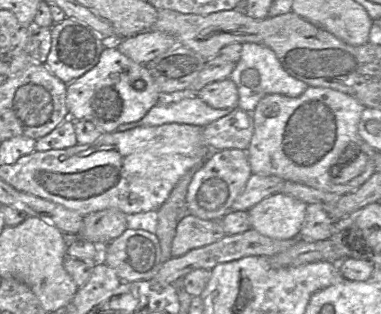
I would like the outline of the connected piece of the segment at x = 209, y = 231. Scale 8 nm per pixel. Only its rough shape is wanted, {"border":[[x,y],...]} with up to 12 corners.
{"border":[[188,214],[176,227],[171,256],[225,235],[220,220]]}

